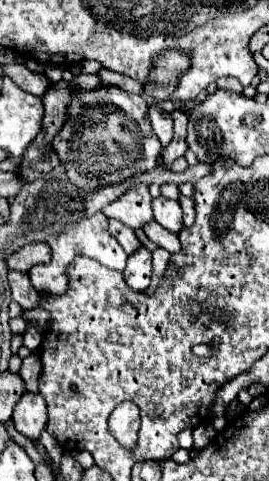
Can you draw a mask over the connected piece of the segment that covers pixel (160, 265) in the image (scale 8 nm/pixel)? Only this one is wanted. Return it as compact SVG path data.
M158 248L156 252L152 252L152 266L154 266L154 272L152 272L152 286L146 290L146 294L154 294L156 288L160 286L162 278L164 278L164 272L166 272L166 266L168 266L168 260L170 260L170 252L164 250L164 248Z

